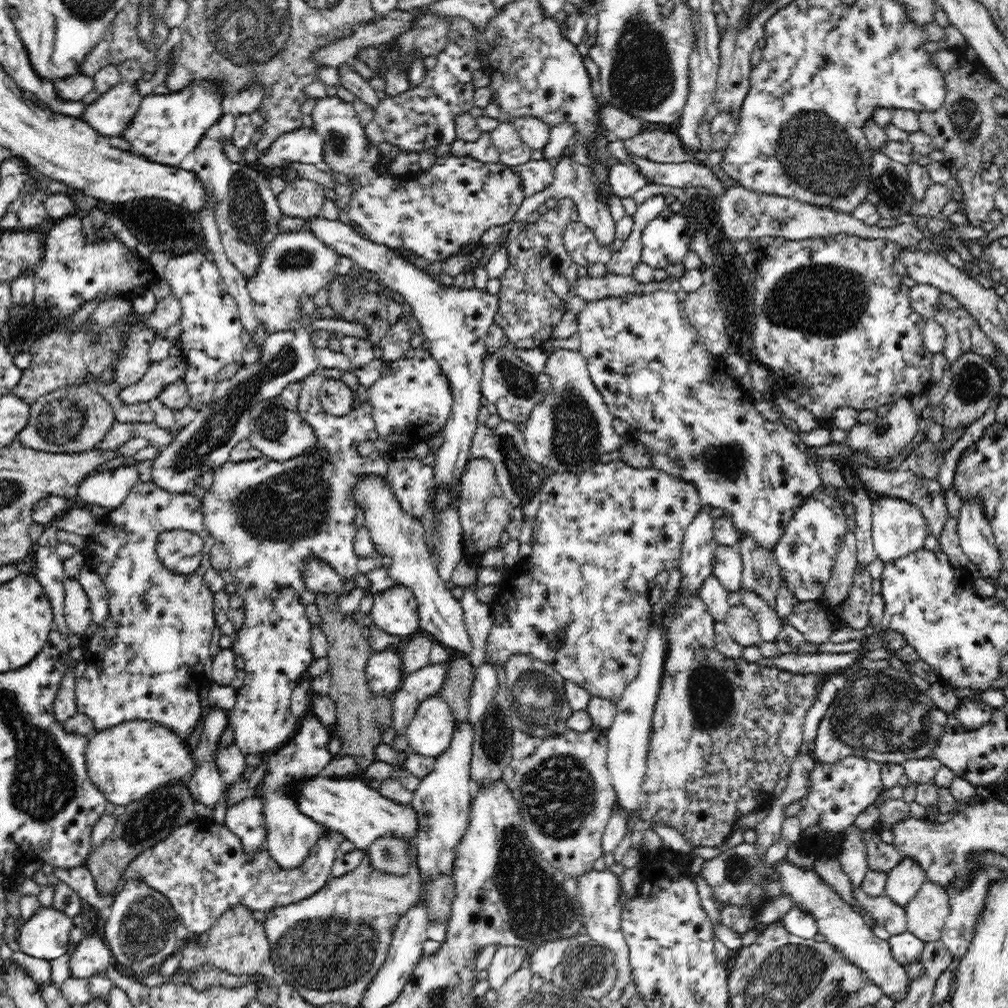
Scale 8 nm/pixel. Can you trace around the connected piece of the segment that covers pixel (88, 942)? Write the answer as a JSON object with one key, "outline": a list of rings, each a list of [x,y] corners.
{"outline":[[[85,935],[69,954],[69,978],[82,980],[103,974],[113,962],[112,958],[113,954],[104,940],[96,935]]]}

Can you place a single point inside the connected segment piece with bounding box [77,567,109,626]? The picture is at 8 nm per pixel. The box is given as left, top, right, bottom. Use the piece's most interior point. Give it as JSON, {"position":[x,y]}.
{"position":[94,587]}

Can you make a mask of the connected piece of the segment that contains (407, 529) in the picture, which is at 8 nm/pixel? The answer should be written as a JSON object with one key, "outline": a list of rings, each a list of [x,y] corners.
{"outline":[[[362,476],[358,480],[356,501],[358,506],[365,508],[365,526],[380,550],[379,558],[388,554],[393,559],[388,573],[394,577],[396,584],[407,586],[415,594],[419,608],[419,628],[429,634],[432,641],[469,657],[472,654],[472,639],[464,621],[461,602],[452,596],[451,590],[438,574],[436,564],[430,559],[421,521],[400,509],[400,503],[388,484],[382,483],[378,477]]]}

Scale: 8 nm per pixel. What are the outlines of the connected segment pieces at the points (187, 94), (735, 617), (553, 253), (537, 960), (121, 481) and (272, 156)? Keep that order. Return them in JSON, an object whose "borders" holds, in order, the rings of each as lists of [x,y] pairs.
{"borders":[[[[192,82],[187,88],[169,94],[154,94],[142,97],[136,116],[130,121],[130,126],[124,130],[122,138],[126,139],[134,153],[144,155],[149,161],[166,166],[177,166],[193,152],[200,137],[207,129],[217,121],[217,118],[224,113],[221,109],[221,102],[224,100],[219,88],[213,82]]],[[[742,603],[729,608],[724,623],[732,640],[740,646],[757,646],[761,641],[759,622],[755,619],[754,613]]],[[[562,198],[554,209],[541,214],[534,223],[524,223],[521,233],[510,240],[507,246],[508,268],[498,278],[500,291],[498,310],[494,315],[494,325],[498,325],[509,343],[516,349],[542,347],[552,339],[553,328],[567,312],[564,302],[552,291],[551,281],[564,276],[572,266],[571,257],[563,245],[566,227],[579,216],[571,200]]],[[[564,938],[545,942],[531,953],[528,956],[527,964],[532,974],[540,976],[543,982],[550,985],[554,969],[561,963],[562,957],[568,950],[568,940],[568,938]]],[[[140,461],[114,470],[90,473],[76,488],[79,502],[82,505],[102,506],[108,511],[116,510],[132,492],[134,485],[141,481],[138,464]]],[[[313,127],[296,128],[281,134],[259,159],[273,166],[284,166],[288,162],[323,166],[324,137]]]]}

